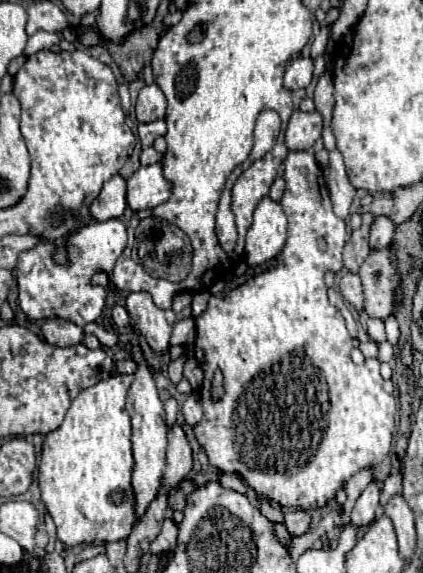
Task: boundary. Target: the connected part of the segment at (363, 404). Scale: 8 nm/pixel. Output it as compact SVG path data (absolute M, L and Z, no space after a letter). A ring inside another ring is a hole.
M305 150L305 152L289 152L287 160L285 160L285 174L283 174L287 188L283 194L283 212L287 214L289 220L289 238L287 244L283 248L283 252L277 256L277 266L271 272L263 272L255 278L251 278L249 282L245 282L243 286L235 288L229 292L229 296L217 300L217 296L211 296L207 302L207 310L195 320L197 326L197 338L195 338L195 358L203 370L203 384L201 384L201 404L203 404L203 420L199 424L193 426L193 434L197 438L197 442L205 448L209 462L213 466L217 466L221 472L237 472L253 490L257 496L265 496L271 502L279 504L281 508L321 508L325 506L329 500L335 498L335 494L339 490L343 490L345 482L357 474L363 468L375 468L377 464L383 462L383 458L389 454L391 450L391 442L393 442L393 432L395 432L395 412L397 412L397 402L391 394L387 394L383 390L383 378L379 374L379 360L377 358L367 358L361 366L353 364L351 360L351 348L353 348L353 338L349 336L347 328L345 328L345 320L341 316L341 312L329 304L327 298L327 286L325 286L325 272L339 272L343 268L343 260L341 260L341 252L343 252L343 244L347 242L347 224L345 220L337 218L333 214L331 208L331 200L329 200L329 190L323 178L323 170L319 168L319 164L315 162L313 152ZM317 238L325 238L327 242L327 250L319 250L317 246ZM215 370L223 372L225 378L225 396L219 402L211 400L211 378L215 374Z

